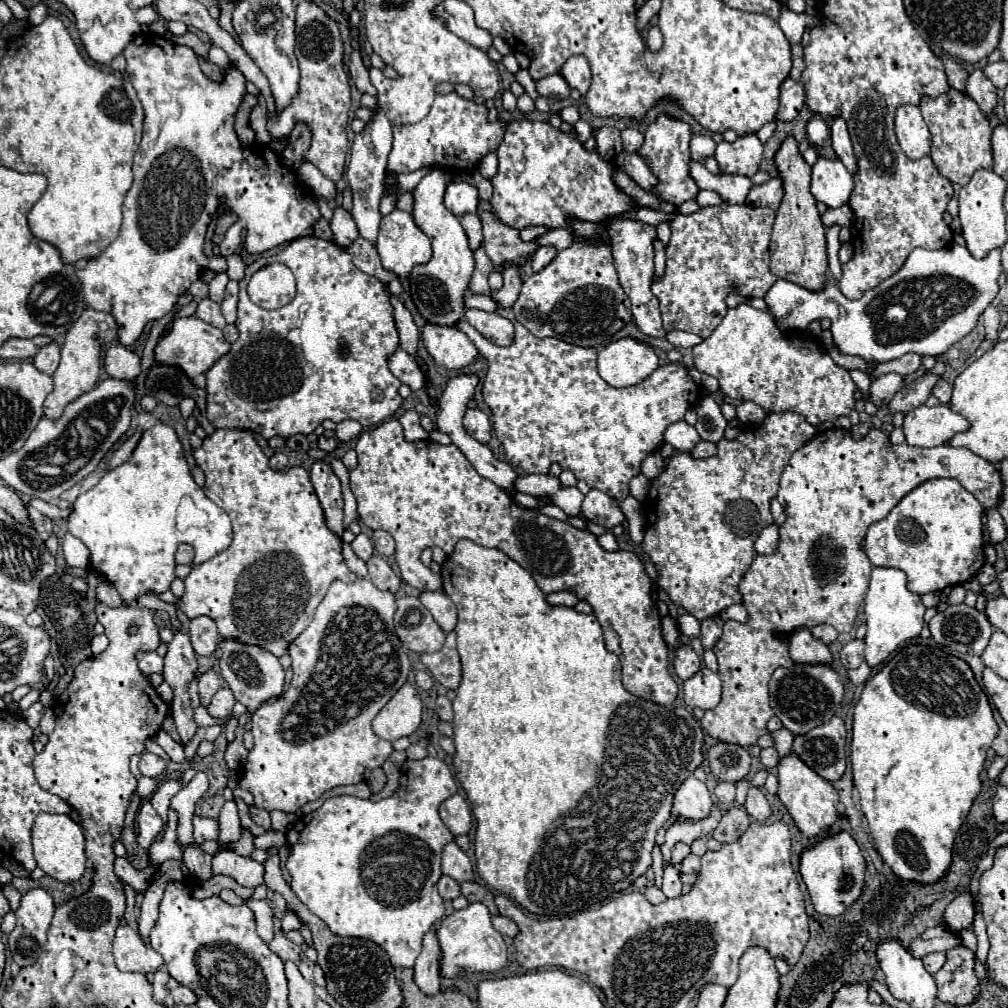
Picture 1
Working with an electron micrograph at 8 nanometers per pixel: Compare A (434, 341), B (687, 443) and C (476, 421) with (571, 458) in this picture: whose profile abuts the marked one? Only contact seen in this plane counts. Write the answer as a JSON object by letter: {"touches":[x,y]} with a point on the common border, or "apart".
{"A":{"touches":[468,338]},"B":{"touches":[667,427]},"C":{"touches":[492,426]}}

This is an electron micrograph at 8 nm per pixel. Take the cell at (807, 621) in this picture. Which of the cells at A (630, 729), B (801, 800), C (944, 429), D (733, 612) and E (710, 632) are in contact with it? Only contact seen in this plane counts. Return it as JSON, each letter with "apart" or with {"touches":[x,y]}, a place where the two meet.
{"A":{"touches":[701,727]},"B":"apart","C":{"touches":[925,447]},"D":{"touches":[738,620]},"E":{"touches":[719,635]}}

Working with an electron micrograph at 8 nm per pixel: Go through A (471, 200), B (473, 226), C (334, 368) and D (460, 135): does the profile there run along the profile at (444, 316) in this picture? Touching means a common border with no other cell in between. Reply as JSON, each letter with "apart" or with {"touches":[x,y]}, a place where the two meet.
{"A":{"touches":[445,205]},"B":{"touches":[465,234]},"C":"apart","D":{"touches":[442,171]}}

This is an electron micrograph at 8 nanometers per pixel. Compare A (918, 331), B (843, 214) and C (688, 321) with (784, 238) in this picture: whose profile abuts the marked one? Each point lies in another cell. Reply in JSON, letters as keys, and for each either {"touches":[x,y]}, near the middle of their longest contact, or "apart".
{"A":{"touches":[801,285]},"B":{"touches":[822,222]},"C":{"touches":[769,248]}}

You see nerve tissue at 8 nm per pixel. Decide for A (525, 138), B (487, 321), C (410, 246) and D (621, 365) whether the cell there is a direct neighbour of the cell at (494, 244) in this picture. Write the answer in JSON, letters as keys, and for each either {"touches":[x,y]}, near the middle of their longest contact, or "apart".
{"A":{"touches":[504,222]},"B":"apart","C":"apart","D":"apart"}

